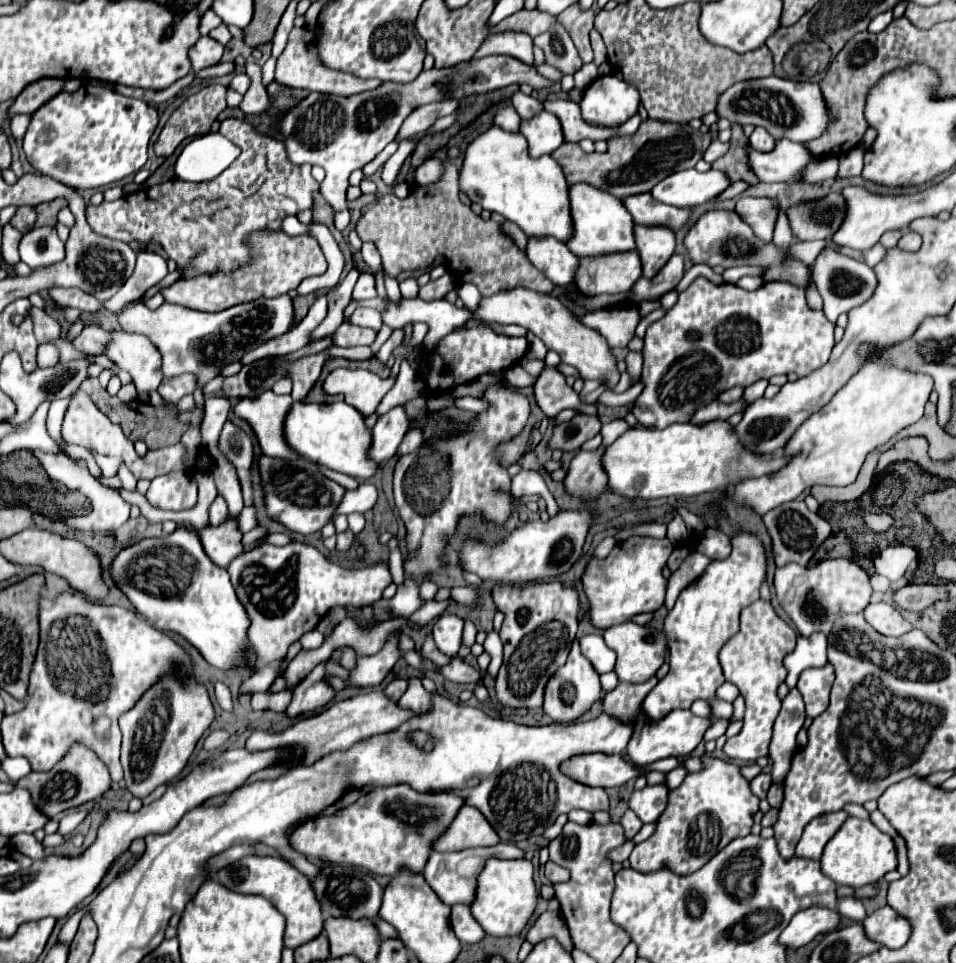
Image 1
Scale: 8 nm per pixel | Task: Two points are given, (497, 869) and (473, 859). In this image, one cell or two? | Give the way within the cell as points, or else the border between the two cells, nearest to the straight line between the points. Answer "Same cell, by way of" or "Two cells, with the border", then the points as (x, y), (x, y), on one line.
Two cells, with the border (470, 905), (475, 898), (476, 879), (485, 866), (486, 860), (488, 858), (511, 859)

